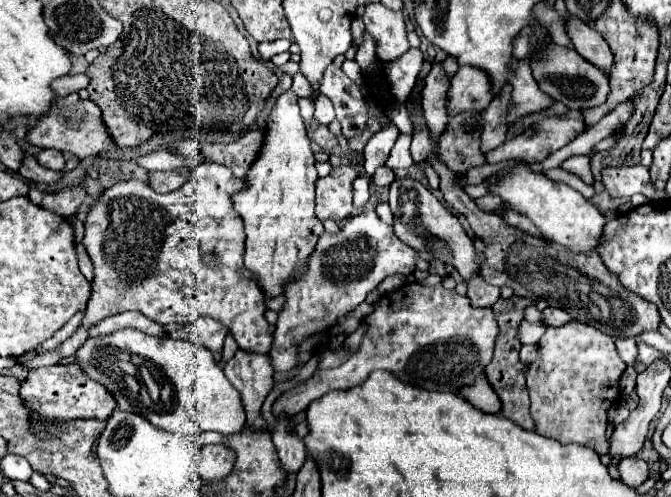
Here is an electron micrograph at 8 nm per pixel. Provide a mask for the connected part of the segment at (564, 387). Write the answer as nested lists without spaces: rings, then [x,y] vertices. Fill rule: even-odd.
[[[570,320],[564,326],[548,326],[546,334],[538,342],[540,346],[540,356],[528,364],[526,370],[526,384],[532,400],[532,420],[536,422],[536,432],[548,438],[554,438],[562,444],[582,444],[592,450],[596,450],[600,456],[608,454],[608,440],[606,440],[606,426],[608,426],[608,416],[606,412],[610,406],[616,402],[614,400],[614,390],[620,390],[620,376],[626,370],[626,364],[618,356],[614,348],[612,336],[602,334],[594,326],[586,326],[582,322]]]

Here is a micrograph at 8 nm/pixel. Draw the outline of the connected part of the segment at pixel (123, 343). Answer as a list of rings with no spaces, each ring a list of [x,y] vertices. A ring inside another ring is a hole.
[[[124,328],[106,338],[88,338],[74,356],[62,362],[74,360],[92,380],[106,386],[120,410],[144,416],[154,428],[184,436],[198,436],[208,430],[228,436],[244,430],[246,412],[240,394],[204,346]]]

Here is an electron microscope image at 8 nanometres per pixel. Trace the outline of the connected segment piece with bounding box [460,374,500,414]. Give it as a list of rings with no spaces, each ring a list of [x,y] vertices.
[[[482,374],[474,380],[474,384],[470,384],[468,388],[460,390],[460,396],[466,402],[472,402],[474,408],[486,412],[486,414],[498,414],[500,412],[500,398],[496,398],[496,392],[492,388],[492,384],[488,382],[488,378]]]

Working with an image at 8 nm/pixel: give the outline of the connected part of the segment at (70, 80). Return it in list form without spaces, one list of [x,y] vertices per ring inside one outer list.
[[[82,72],[82,74],[74,74],[74,76],[64,76],[64,78],[58,78],[56,82],[54,82],[54,92],[58,92],[58,96],[62,98],[62,96],[68,96],[68,94],[72,94],[72,92],[78,92],[78,90],[82,90],[82,88],[86,88],[90,84],[90,76],[86,76],[86,72]]]

